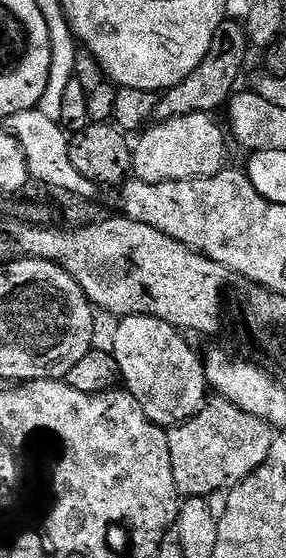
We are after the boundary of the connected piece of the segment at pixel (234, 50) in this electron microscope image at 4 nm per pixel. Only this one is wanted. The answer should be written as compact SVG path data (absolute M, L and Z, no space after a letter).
M223 20L221 26L217 26L217 34L213 34L213 42L209 42L209 54L205 54L201 66L197 66L197 70L193 70L193 74L189 74L185 82L168 88L159 96L154 119L162 122L202 112L215 114L218 108L220 111L236 91L235 83L247 64L247 52L249 53L249 41L246 27L237 20Z

